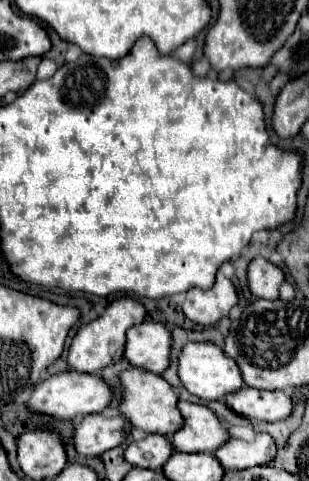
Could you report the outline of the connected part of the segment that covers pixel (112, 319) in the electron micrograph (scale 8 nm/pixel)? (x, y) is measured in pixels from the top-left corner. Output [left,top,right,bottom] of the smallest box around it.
[68,296,146,374]

